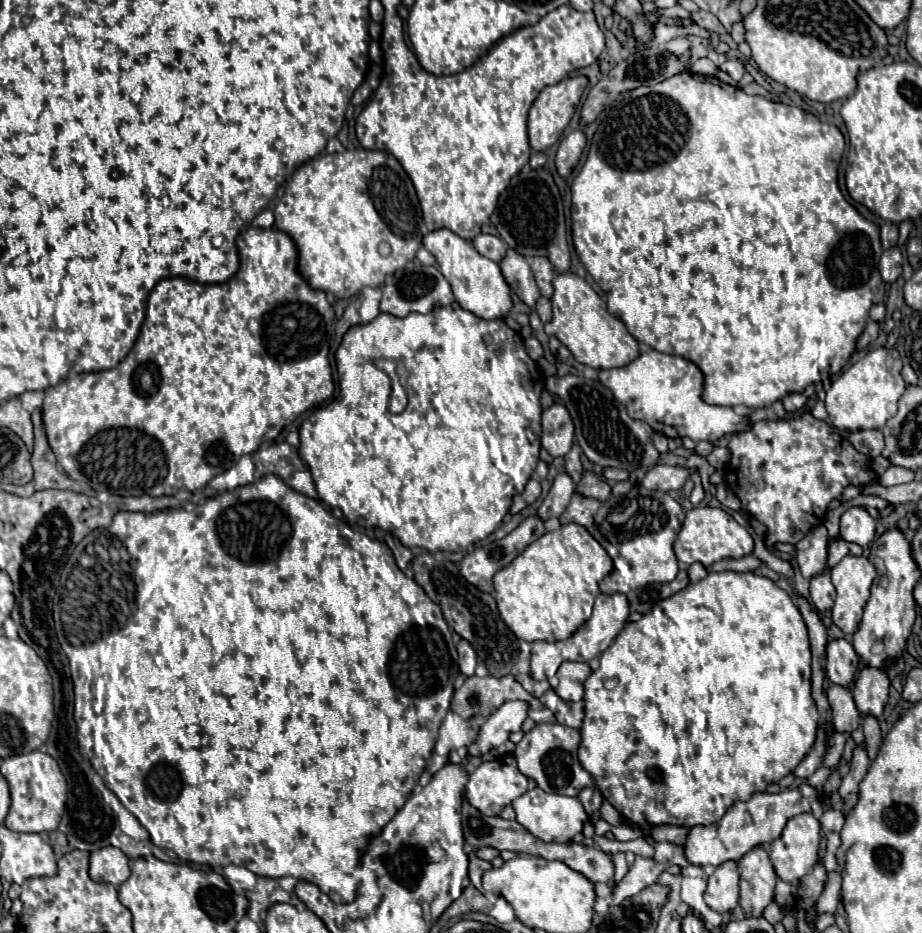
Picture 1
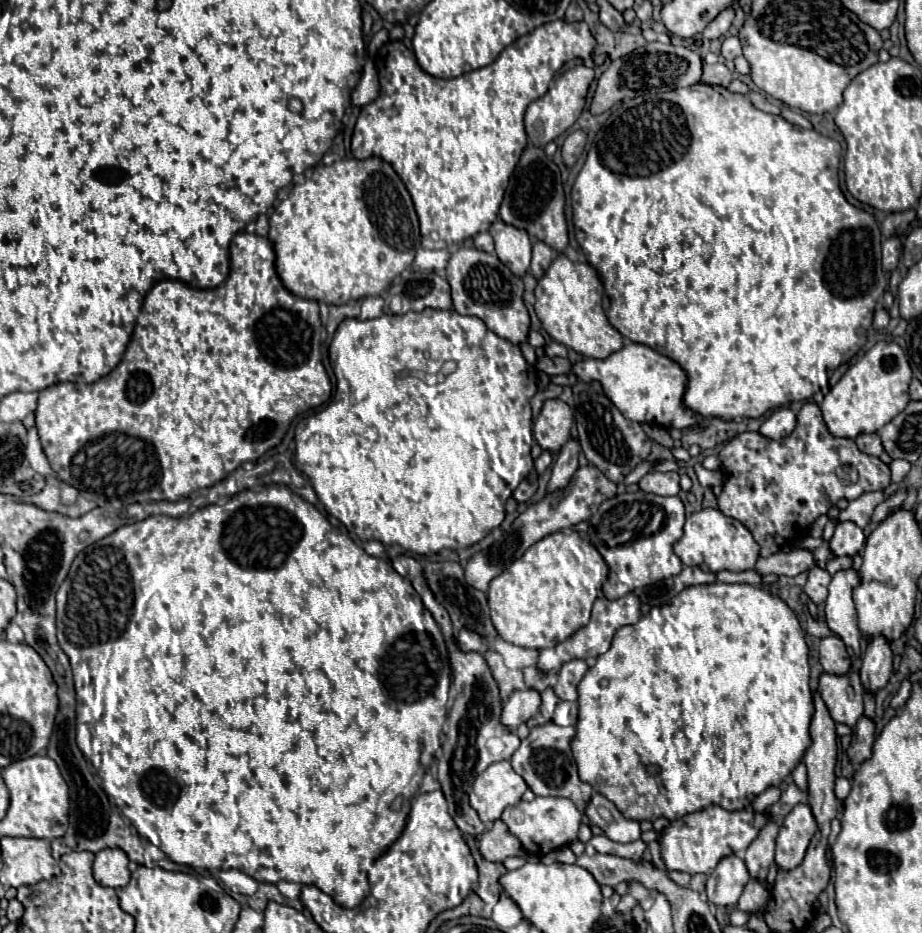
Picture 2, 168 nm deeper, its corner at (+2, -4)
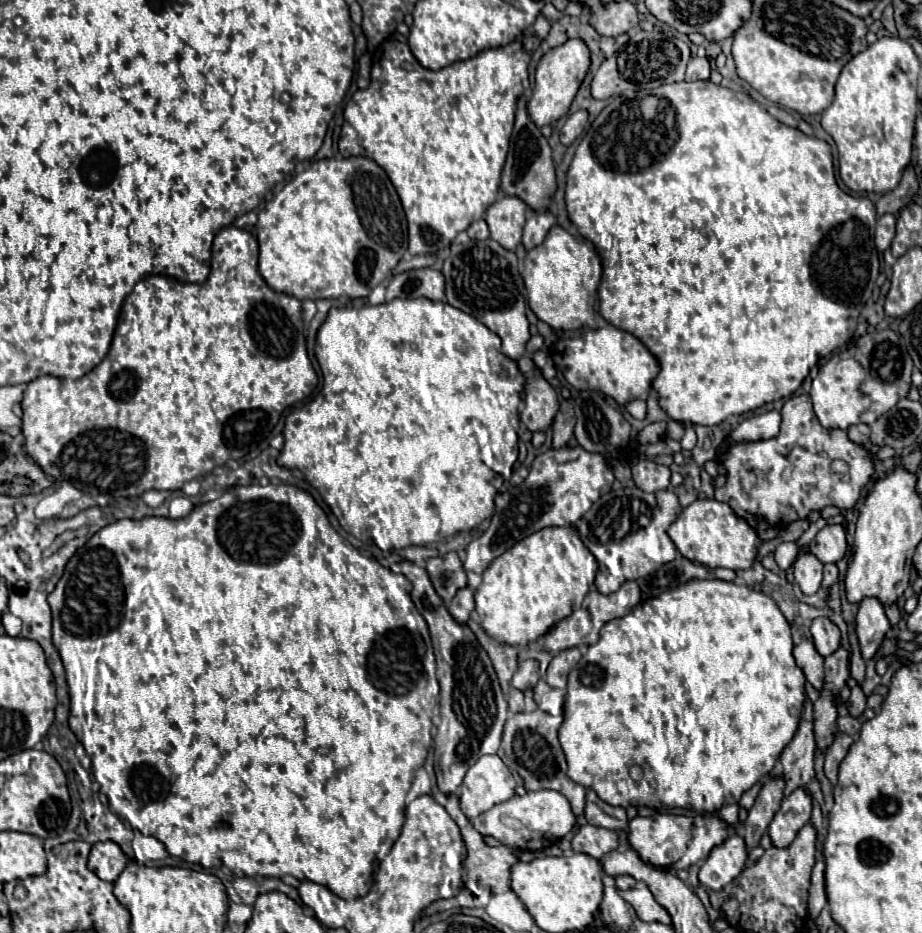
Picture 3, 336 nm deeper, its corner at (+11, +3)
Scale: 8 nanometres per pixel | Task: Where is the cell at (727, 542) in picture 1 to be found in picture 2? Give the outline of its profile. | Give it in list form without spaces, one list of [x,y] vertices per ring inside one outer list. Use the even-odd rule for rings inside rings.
[[[704,508],[700,512],[694,512],[686,520],[684,536],[674,544],[674,552],[678,554],[684,566],[698,566],[708,572],[754,570],[754,564],[760,556],[760,548],[752,538],[750,530],[742,522],[732,520],[714,508]]]

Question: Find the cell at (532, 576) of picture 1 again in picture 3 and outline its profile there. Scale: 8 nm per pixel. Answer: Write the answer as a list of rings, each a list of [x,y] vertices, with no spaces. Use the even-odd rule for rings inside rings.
[[[545,527],[525,539],[521,539],[519,543],[515,543],[511,549],[507,549],[501,557],[497,557],[485,571],[483,571],[483,581],[479,585],[479,589],[475,591],[475,611],[477,615],[481,617],[481,627],[487,631],[489,637],[493,637],[495,641],[499,643],[509,643],[509,645],[527,645],[531,641],[537,641],[541,635],[545,635],[555,623],[559,623],[561,619],[569,617],[573,613],[573,609],[578,609],[581,607],[582,602],[585,597],[585,593],[588,593],[593,586],[595,576],[597,574],[597,561],[595,557],[591,555],[591,551],[583,545],[583,541],[579,539],[579,535],[575,533],[573,527]]]

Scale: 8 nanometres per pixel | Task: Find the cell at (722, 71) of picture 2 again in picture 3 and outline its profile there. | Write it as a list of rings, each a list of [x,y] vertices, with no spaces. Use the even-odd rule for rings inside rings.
[[[693,57],[687,65],[687,75],[685,81],[699,81],[699,79],[709,79],[711,73],[711,65],[707,61],[707,57]]]

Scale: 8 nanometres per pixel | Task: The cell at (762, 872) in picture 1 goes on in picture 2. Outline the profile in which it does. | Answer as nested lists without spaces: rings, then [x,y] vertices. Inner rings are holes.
[[[768,822],[760,830],[756,840],[748,846],[748,850],[744,854],[744,862],[746,862],[752,878],[766,878],[768,866],[774,862],[774,842],[776,842],[778,830],[780,830],[780,826],[776,822]]]

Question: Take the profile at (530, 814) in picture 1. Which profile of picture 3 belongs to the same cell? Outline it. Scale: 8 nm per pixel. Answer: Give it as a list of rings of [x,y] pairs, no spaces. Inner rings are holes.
[[[541,789],[541,791],[527,791],[523,797],[515,795],[509,801],[497,803],[489,811],[481,813],[473,825],[481,835],[491,835],[499,839],[503,845],[511,845],[513,849],[541,851],[543,847],[559,841],[573,829],[575,815],[565,795],[551,789]]]

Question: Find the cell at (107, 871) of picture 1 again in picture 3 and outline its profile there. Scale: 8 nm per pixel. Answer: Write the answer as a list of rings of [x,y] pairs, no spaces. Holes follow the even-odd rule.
[[[103,841],[95,843],[89,853],[89,869],[103,881],[113,883],[119,873],[123,871],[127,863],[127,857],[123,855],[121,847],[113,841]]]

